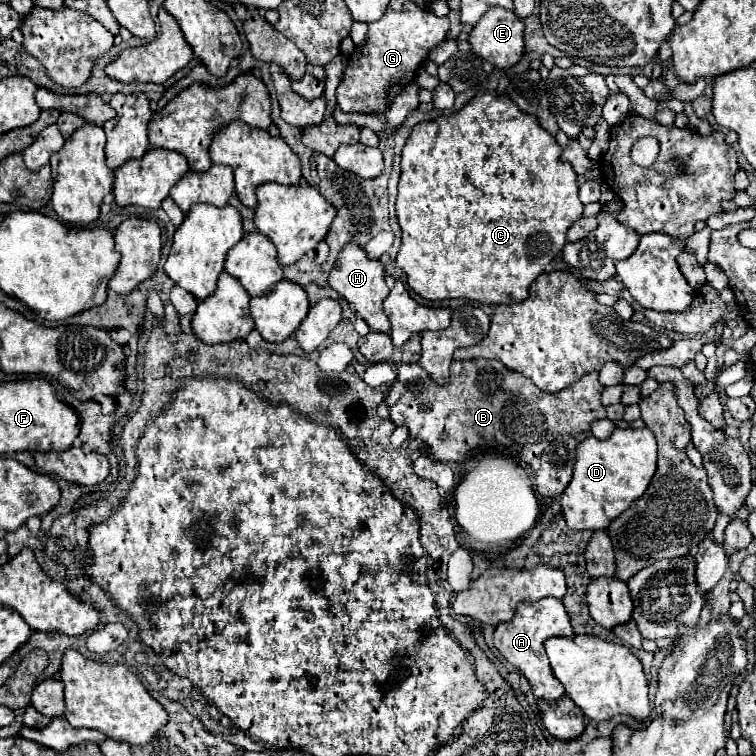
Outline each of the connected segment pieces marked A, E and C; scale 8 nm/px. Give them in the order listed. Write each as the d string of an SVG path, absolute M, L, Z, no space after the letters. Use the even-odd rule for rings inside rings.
M544 597L536 603L518 605L514 617L496 627L494 647L508 663L512 663L528 679L536 699L558 701L564 695L564 687L552 675L546 651L544 651L544 641L548 637L572 637L572 635L574 635L574 631L572 631L572 625L570 625L570 617L568 617L562 601L552 599L552 597Z
M488 9L468 37L470 45L492 65L508 69L524 55L524 23L508 9Z
M495 90L479 92L470 103L466 103L458 113L454 115L442 115L434 121L420 123L412 129L400 161L400 183L398 183L398 197L396 197L396 217L402 227L402 245L400 253L394 261L398 269L406 273L408 285L424 299L438 301L438 299L476 299L486 305L498 305L498 303L520 303L528 297L528 287L536 281L540 273L544 273L546 265L556 257L556 253L566 245L566 231L578 221L582 215L582 201L578 199L578 177L572 171L568 163L560 161L562 147L556 143L556 139L544 129L536 125L536 117L528 117L526 113L520 113L516 103L507 95L498 95Z

